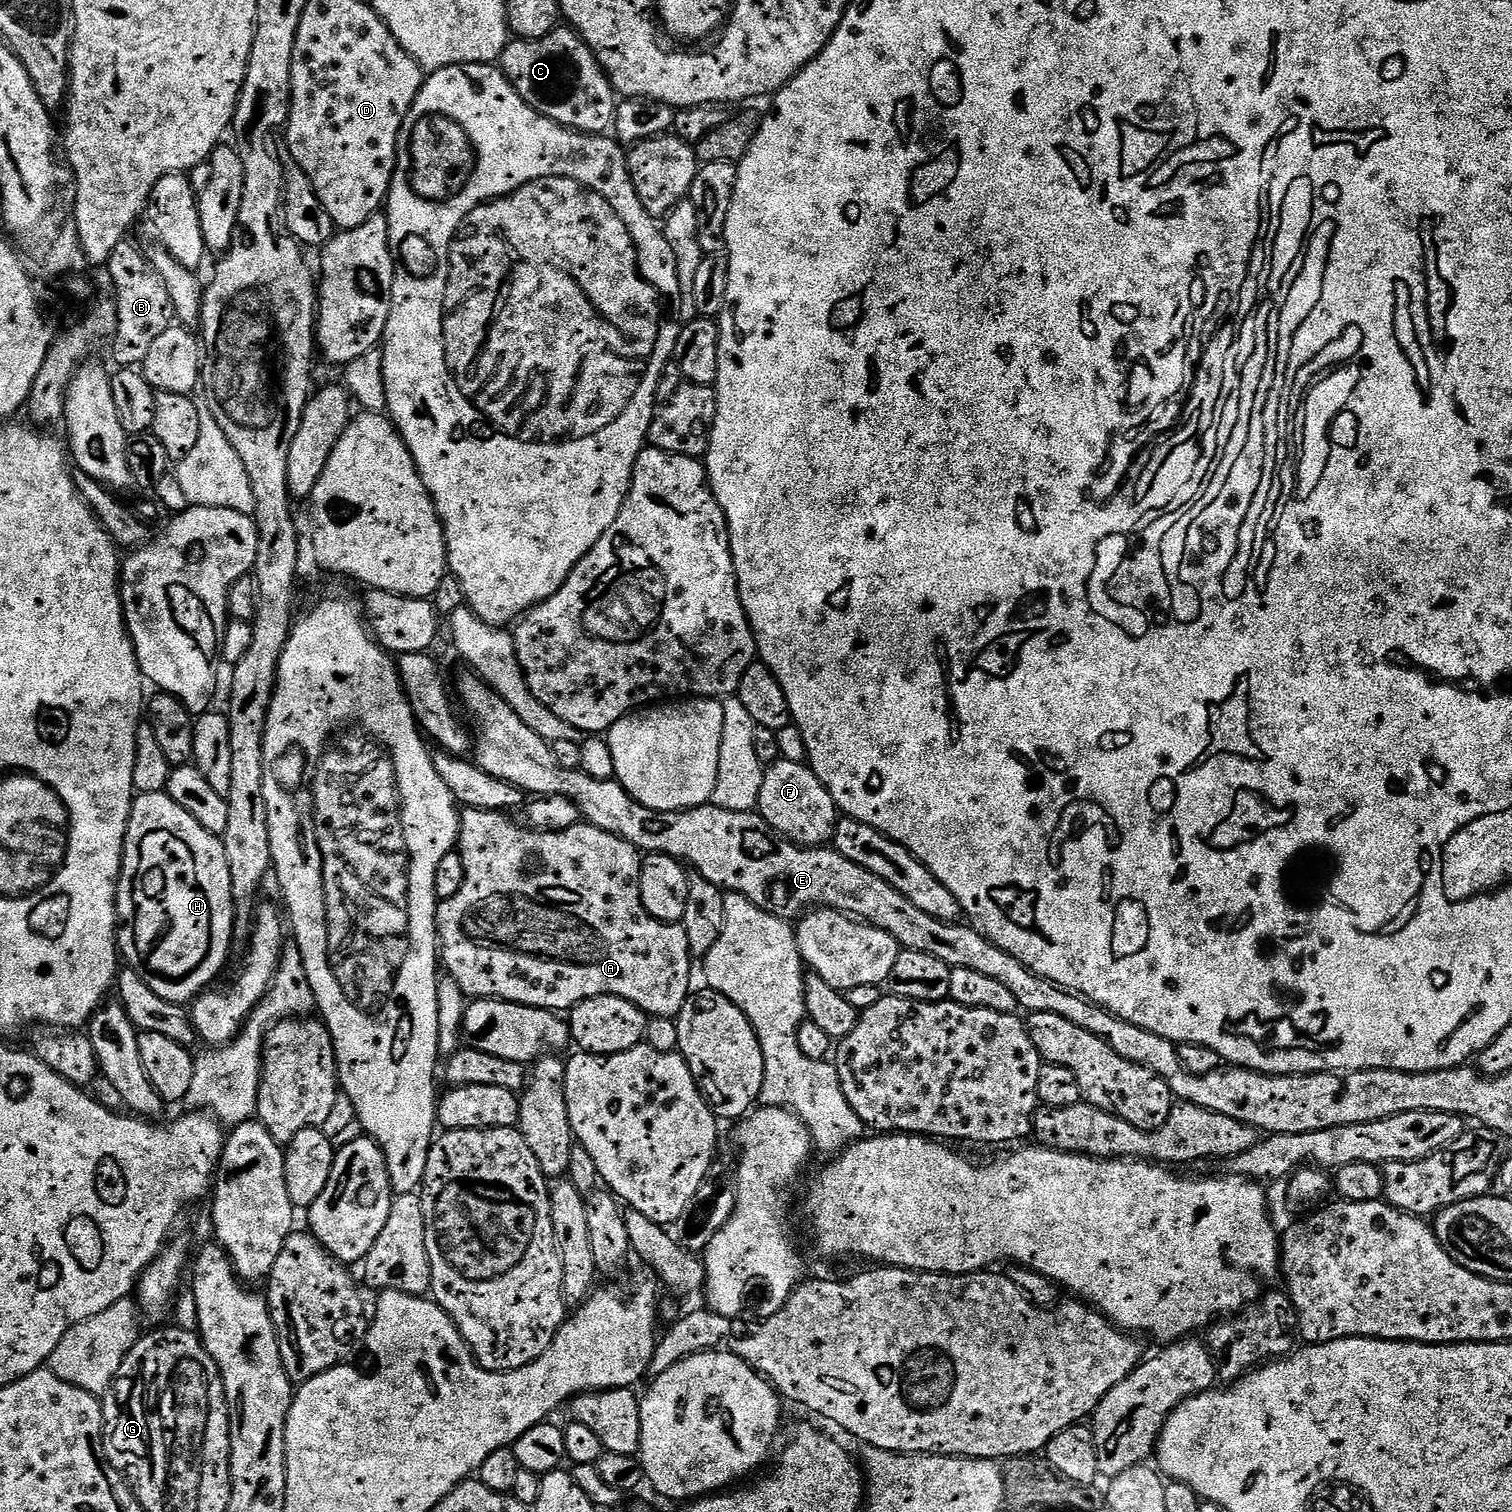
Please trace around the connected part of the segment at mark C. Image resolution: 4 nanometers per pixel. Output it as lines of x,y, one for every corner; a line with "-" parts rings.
557,26
546,38
537,40
509,39
498,67
538,114
576,132
604,134
613,127
617,94
590,46
573,28

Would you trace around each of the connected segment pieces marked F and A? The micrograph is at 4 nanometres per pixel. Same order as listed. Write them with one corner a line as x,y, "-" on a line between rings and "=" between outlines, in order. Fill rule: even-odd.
779,759
767,765
758,811
775,832
801,846
824,846
836,835
838,809
834,798
807,763
=
464,808
460,814
460,838
458,853
460,864
464,867
464,881
460,889
449,900
441,899
436,910
436,934
438,937
438,952
442,964
448,967
450,975
456,979
456,984
468,995
477,1000
509,1000
515,1004
525,1004
531,1008
546,1008
549,1010
571,1010
578,1002
586,998
599,996
618,996
634,1002
649,1017
679,1016
684,1003
688,1001
692,988
692,963
694,957
690,950
690,941
686,938
686,930
681,923
666,924
654,919
641,898
641,866
643,857
639,849
632,843
610,834
606,830
598,830
587,822
570,826
561,832
537,832
523,823
515,824
511,815
502,812
487,812

